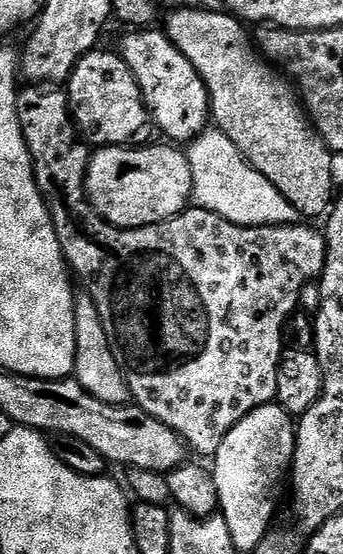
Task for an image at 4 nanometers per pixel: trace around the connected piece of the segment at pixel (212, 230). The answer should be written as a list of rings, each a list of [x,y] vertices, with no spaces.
[[[25,87],[17,95],[17,114],[19,127],[23,131],[23,139],[27,143],[27,151],[33,157],[33,174],[37,180],[39,191],[51,202],[53,226],[61,244],[68,268],[75,274],[76,280],[82,281],[84,292],[95,303],[99,319],[103,321],[103,331],[107,331],[107,343],[111,347],[111,355],[115,355],[115,363],[119,363],[119,371],[129,388],[129,396],[136,408],[147,415],[159,419],[168,429],[177,433],[190,450],[202,453],[205,459],[212,458],[219,451],[223,439],[246,417],[255,407],[270,404],[277,395],[277,368],[283,356],[281,332],[285,329],[285,320],[293,313],[293,308],[301,305],[301,290],[306,284],[320,278],[325,266],[325,234],[320,228],[312,229],[312,224],[296,225],[264,225],[263,227],[243,227],[223,219],[206,209],[186,207],[182,213],[166,221],[154,225],[144,225],[138,229],[121,229],[117,225],[102,219],[96,209],[89,204],[85,191],[85,177],[89,173],[91,149],[79,136],[79,130],[69,111],[68,96],[57,87]]]

